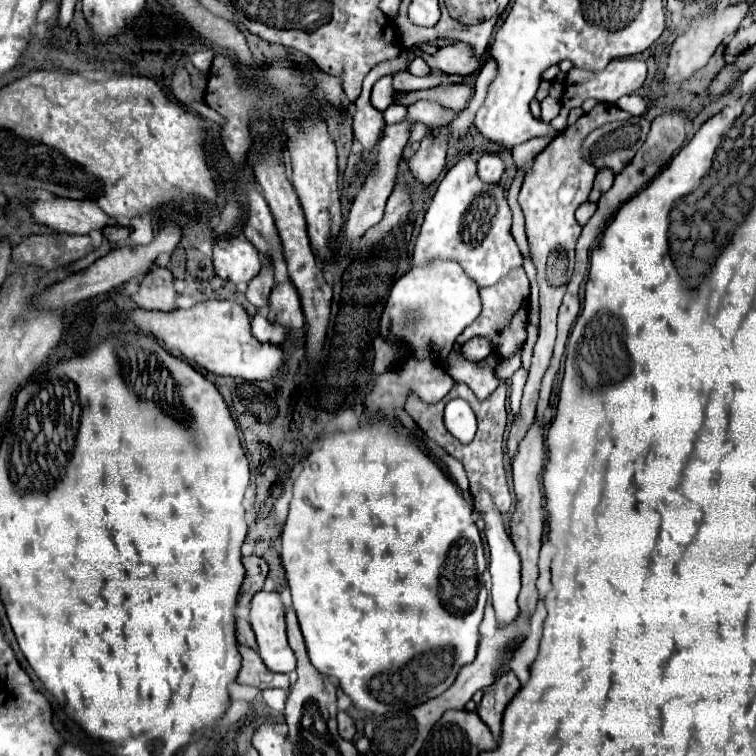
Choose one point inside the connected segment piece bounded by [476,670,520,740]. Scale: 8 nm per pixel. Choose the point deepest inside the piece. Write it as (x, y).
(497, 695)

